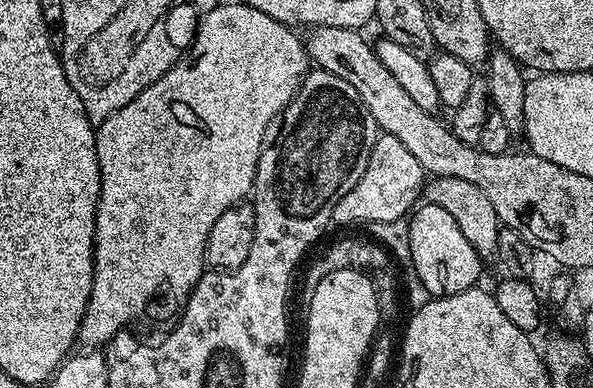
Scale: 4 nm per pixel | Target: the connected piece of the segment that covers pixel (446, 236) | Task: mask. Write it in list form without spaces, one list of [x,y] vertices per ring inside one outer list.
[[[421,203],[411,213],[408,224],[413,270],[417,272],[429,297],[453,296],[477,287],[482,257],[476,253],[474,246],[470,246],[462,230],[458,230],[458,222],[454,222],[454,217],[447,210],[442,210],[442,206],[437,204]]]

